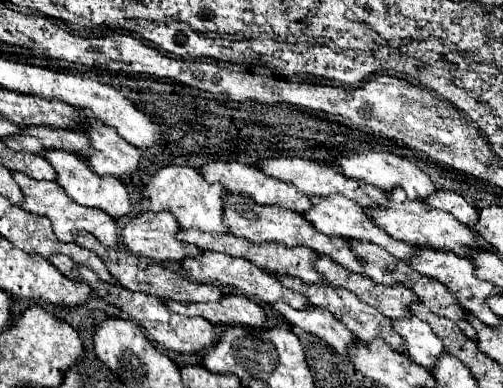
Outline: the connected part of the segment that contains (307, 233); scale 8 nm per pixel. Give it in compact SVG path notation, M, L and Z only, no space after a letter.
M227 192L225 194L225 208L223 208L223 222L229 226L229 234L245 238L249 242L281 242L285 246L307 246L317 254L329 256L333 262L345 266L347 270L363 272L361 260L353 254L353 250L349 248L345 238L325 236L325 234L317 232L295 210L287 210L287 208L277 206L277 204L255 204L255 200L249 194Z

